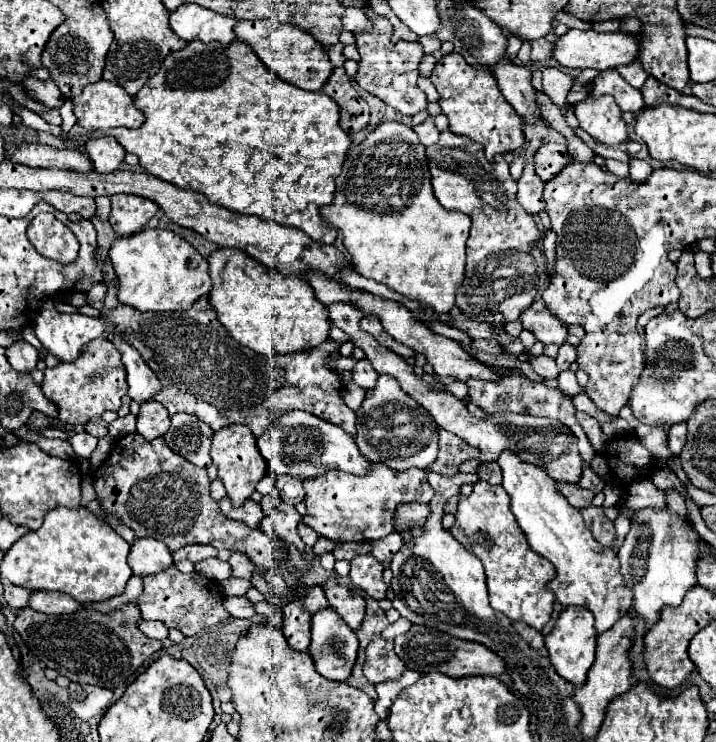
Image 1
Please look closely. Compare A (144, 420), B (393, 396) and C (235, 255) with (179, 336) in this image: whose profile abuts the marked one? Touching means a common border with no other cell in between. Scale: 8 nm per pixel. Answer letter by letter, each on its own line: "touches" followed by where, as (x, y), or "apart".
A: touches (164, 406)
B: touches (355, 424)
C: touches (250, 347)

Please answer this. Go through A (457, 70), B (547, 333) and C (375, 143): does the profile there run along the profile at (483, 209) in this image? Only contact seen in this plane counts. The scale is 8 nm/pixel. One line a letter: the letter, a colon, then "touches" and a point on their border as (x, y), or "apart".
A: touches (475, 141)
B: touches (525, 308)
C: touches (450, 209)

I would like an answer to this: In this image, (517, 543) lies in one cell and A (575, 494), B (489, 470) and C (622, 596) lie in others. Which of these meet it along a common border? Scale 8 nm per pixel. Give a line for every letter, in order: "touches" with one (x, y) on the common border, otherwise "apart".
A: apart
B: touches (490, 483)
C: touches (529, 546)

